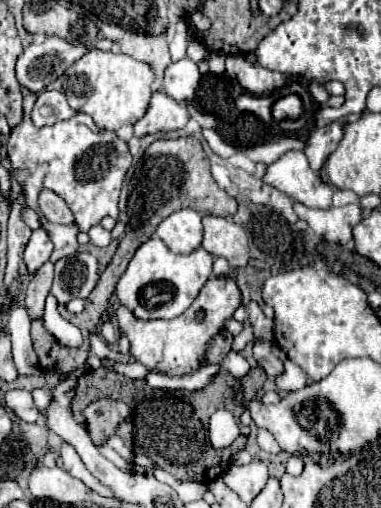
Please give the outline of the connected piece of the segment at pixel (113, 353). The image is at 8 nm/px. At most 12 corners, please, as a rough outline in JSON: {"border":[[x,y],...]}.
{"border":[[90,334],[90,352],[98,358],[128,362],[118,350],[110,348],[98,334]]}

